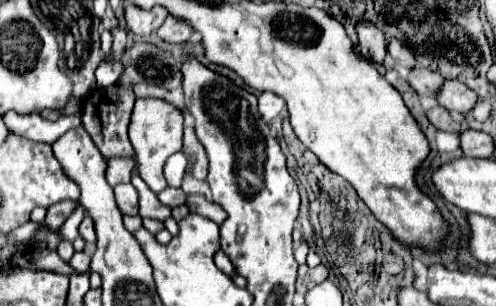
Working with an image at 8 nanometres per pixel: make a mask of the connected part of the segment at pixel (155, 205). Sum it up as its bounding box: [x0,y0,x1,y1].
[132,171,172,221]

